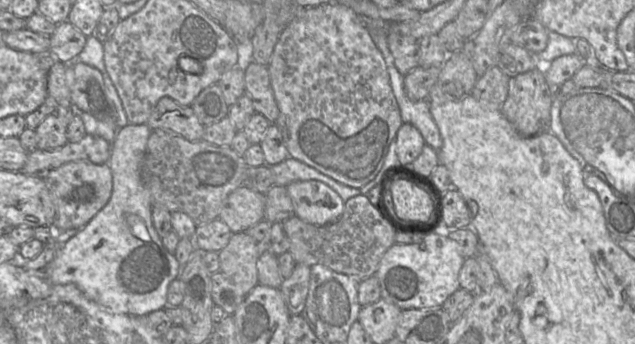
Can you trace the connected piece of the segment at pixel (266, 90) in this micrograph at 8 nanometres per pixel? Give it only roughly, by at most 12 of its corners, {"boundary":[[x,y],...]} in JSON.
{"boundary":[[249,61],[245,94],[271,124],[279,116],[268,67]]}

